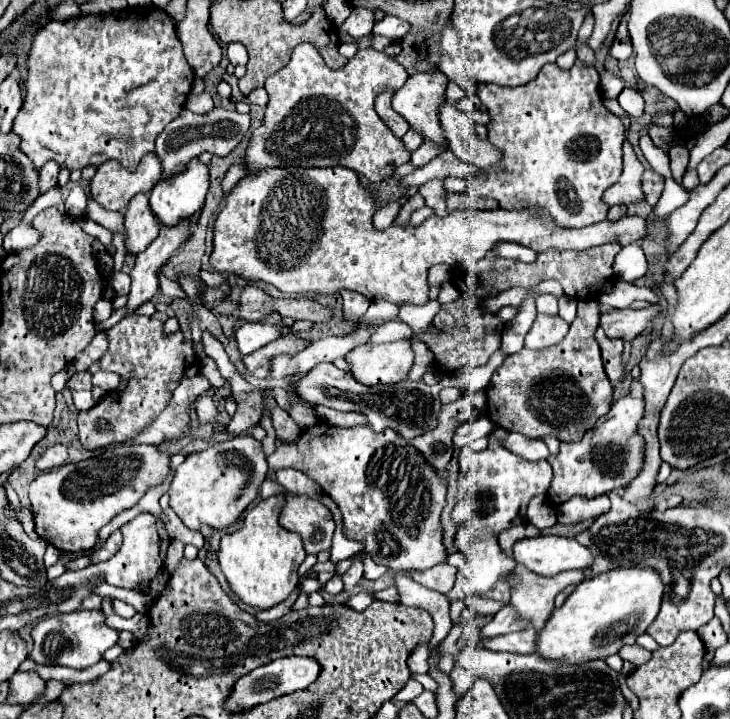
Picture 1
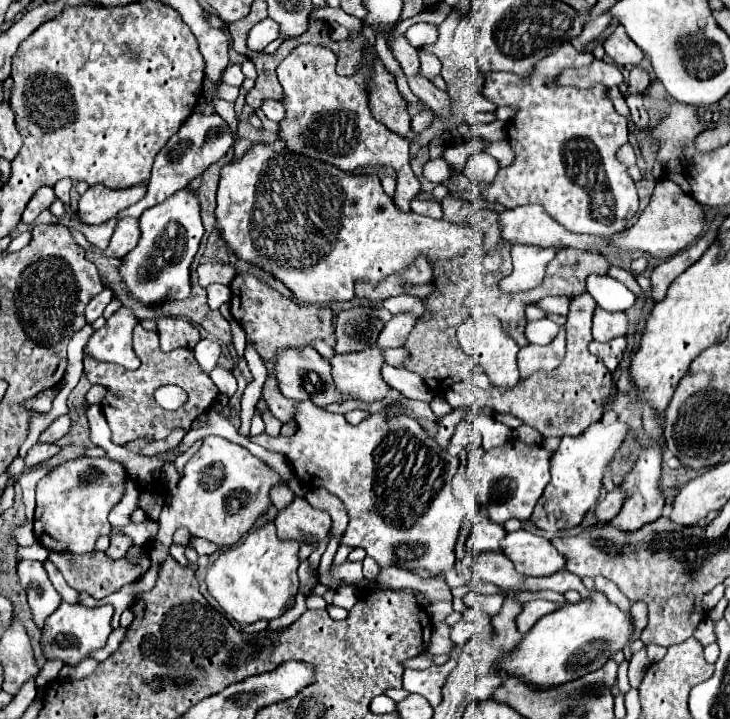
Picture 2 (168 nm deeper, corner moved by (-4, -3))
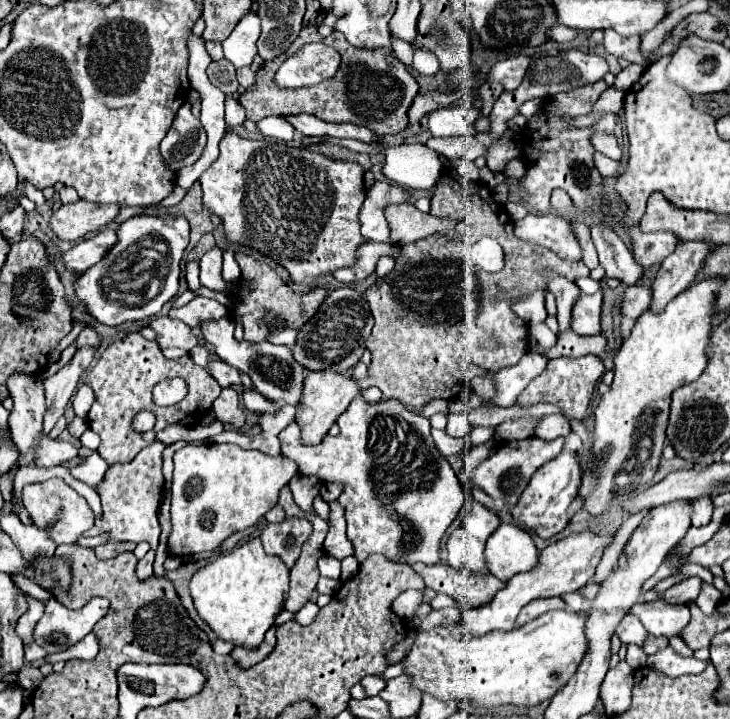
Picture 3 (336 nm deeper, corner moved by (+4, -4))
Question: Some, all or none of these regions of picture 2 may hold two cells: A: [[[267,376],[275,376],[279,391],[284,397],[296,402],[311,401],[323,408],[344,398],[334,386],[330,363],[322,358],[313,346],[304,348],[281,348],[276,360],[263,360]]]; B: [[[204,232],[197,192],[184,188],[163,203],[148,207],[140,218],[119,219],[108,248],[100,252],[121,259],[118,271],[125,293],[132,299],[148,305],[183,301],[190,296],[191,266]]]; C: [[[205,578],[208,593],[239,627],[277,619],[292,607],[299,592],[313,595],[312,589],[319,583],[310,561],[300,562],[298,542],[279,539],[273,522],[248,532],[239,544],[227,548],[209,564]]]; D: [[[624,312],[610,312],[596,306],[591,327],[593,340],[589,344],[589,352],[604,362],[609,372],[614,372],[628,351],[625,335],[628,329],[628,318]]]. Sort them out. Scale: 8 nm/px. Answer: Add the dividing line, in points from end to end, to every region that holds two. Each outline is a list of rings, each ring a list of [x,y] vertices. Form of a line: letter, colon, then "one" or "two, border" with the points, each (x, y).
A: one
B: two, border (138, 218), (139, 239), (135, 246), (120, 258)
C: two, border (300, 562), (296, 570), (299, 591)
D: two, border (624, 336), (615, 336), (607, 341), (593, 340)

